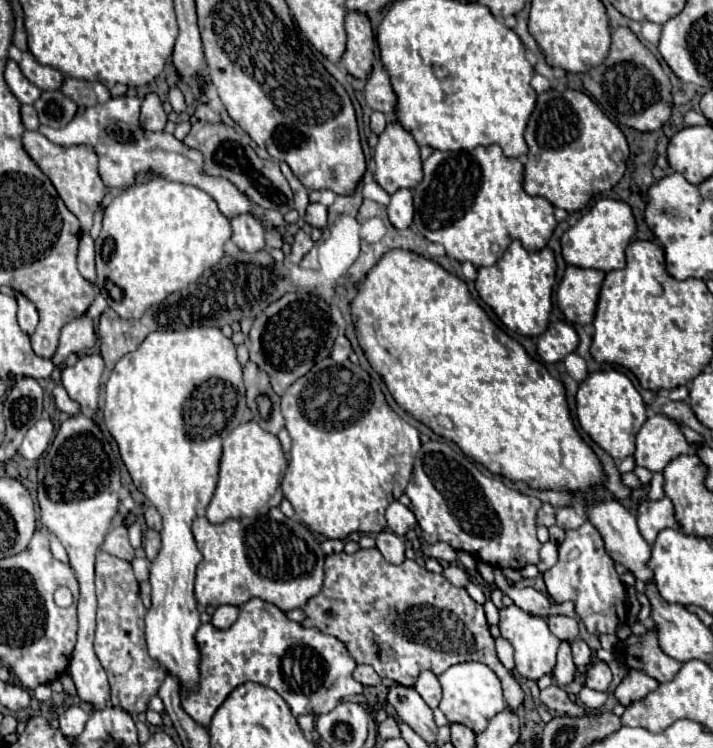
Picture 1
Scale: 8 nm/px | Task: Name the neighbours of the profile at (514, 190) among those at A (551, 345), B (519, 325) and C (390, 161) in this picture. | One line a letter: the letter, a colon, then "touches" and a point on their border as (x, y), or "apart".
A: apart
B: touches (508, 247)
C: touches (421, 178)

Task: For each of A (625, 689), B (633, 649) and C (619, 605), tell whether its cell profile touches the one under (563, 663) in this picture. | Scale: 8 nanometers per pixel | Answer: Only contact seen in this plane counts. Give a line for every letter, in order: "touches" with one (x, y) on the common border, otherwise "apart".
A: apart
B: apart
C: apart

